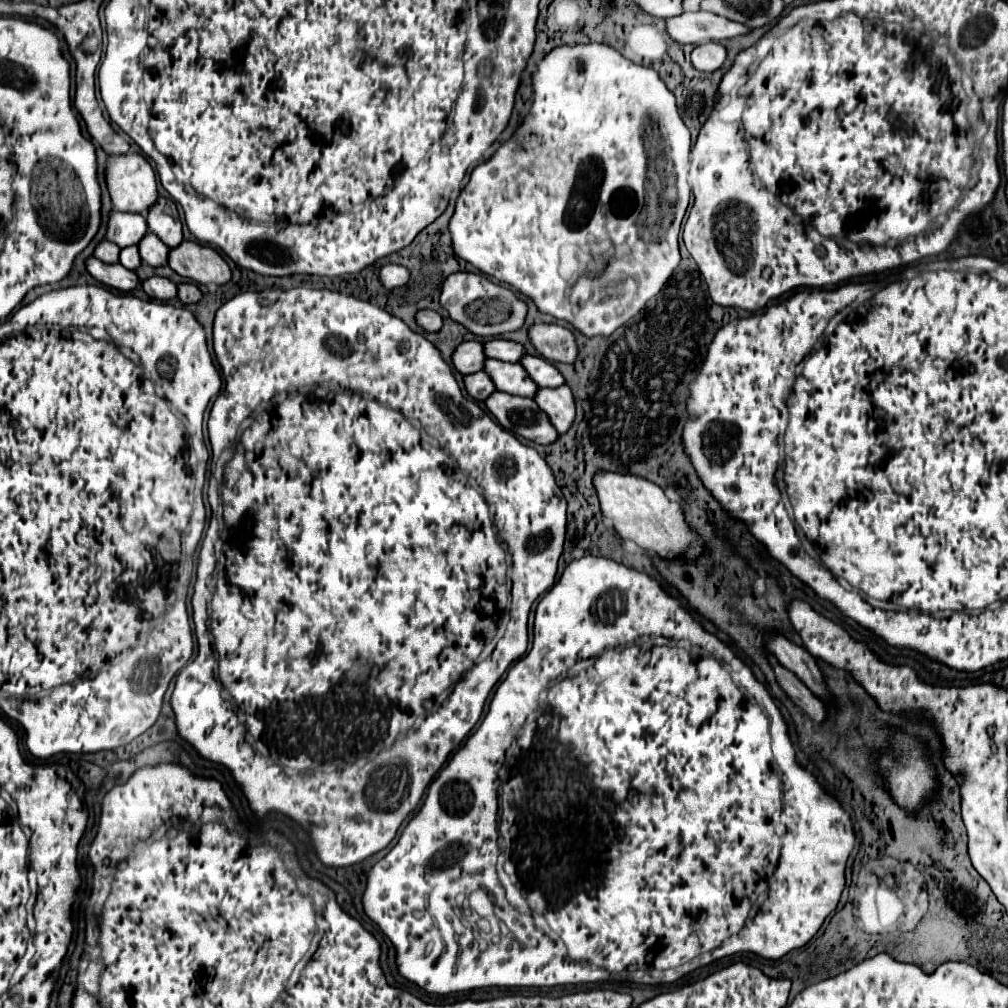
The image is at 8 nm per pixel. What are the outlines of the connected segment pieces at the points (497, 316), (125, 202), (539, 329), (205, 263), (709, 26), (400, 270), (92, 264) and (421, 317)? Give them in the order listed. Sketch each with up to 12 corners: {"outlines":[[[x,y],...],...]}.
{"outlines":[[[479,273],[443,281],[439,303],[473,335],[523,325],[527,305]],[[141,153],[107,155],[113,207],[145,215],[157,199]],[[533,323],[529,341],[547,361],[575,361],[575,335]],[[183,241],[169,267],[201,285],[231,279],[225,259],[209,245]],[[709,11],[667,17],[673,41],[723,41],[749,27]],[[385,265],[379,271],[383,287],[405,285],[409,271],[401,265]],[[85,261],[91,277],[107,287],[131,291],[139,279],[121,263]],[[431,309],[417,311],[415,321],[425,331],[439,331],[441,315]]]}

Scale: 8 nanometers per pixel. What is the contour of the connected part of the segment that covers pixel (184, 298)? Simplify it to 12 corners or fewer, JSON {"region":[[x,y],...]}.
{"region":[[179,283],[177,299],[197,303],[201,291],[195,283]]}

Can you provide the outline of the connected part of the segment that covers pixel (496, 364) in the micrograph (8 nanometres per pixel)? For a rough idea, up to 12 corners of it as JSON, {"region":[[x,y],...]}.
{"region":[[487,359],[497,391],[533,397],[537,385],[519,363]]}

